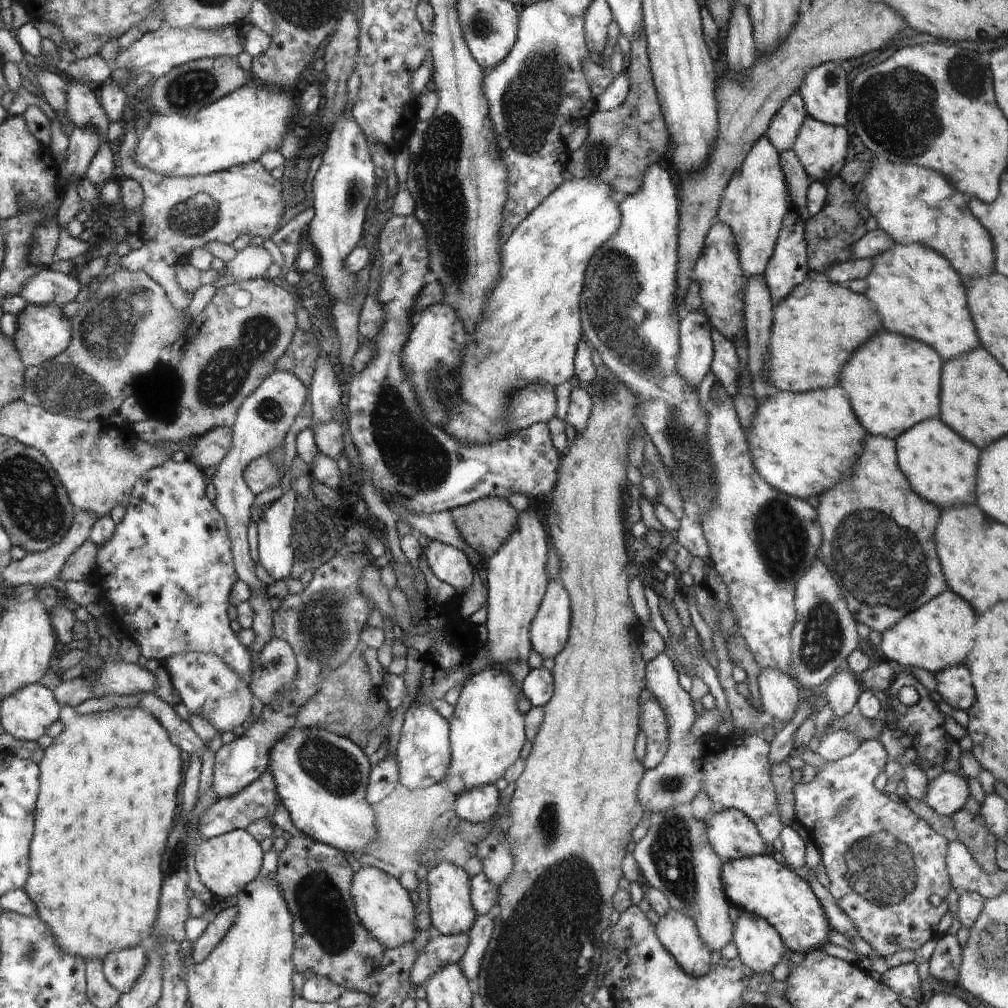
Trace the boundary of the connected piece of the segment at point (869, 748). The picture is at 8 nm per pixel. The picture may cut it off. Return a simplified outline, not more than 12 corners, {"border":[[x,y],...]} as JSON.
{"border":[[878,739],[794,786],[876,957],[939,937],[948,838],[872,784]]}

